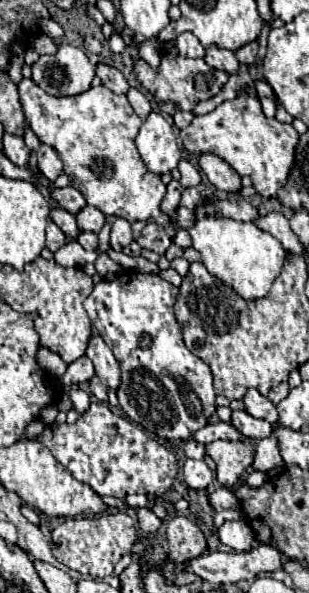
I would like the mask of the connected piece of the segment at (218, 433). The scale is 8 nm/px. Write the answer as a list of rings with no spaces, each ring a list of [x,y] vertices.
[[[223,421],[207,423],[203,429],[195,431],[195,434],[197,433],[201,433],[201,435],[214,435],[215,439],[243,439],[243,435],[237,433],[231,423],[223,423]]]

